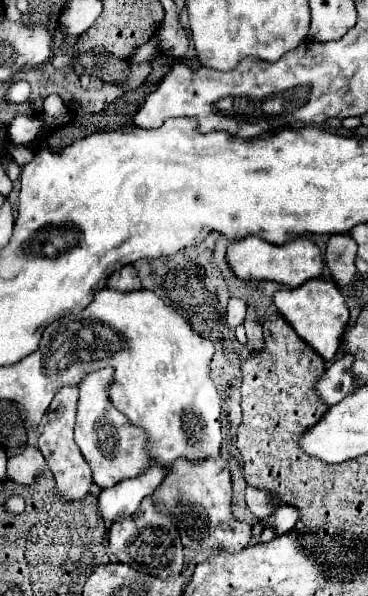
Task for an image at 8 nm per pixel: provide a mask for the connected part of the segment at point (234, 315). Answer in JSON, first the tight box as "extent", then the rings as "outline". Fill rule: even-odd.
{"extent":[226,297,246,327],"outline":[[[232,297],[232,299],[228,301],[228,311],[226,311],[228,327],[238,327],[238,325],[242,325],[242,323],[244,323],[244,317],[246,317],[246,301]]]}

